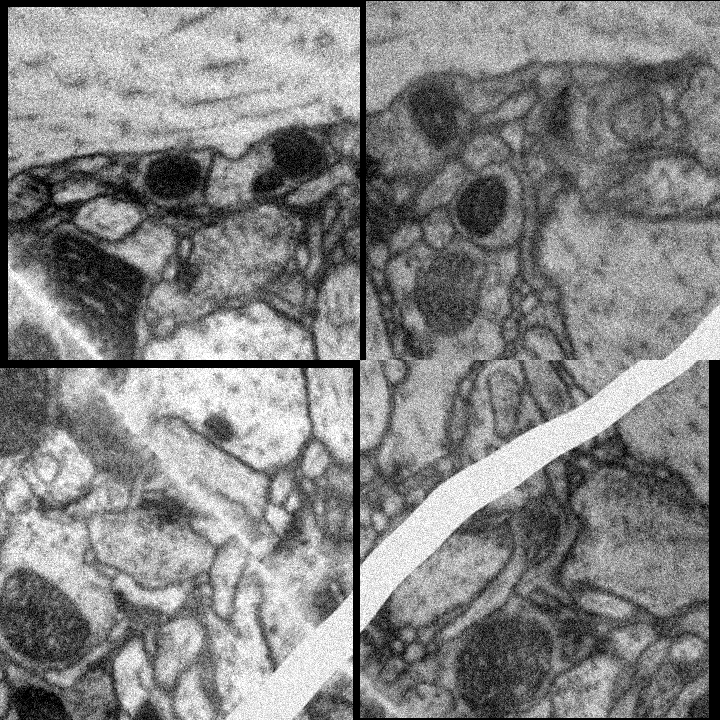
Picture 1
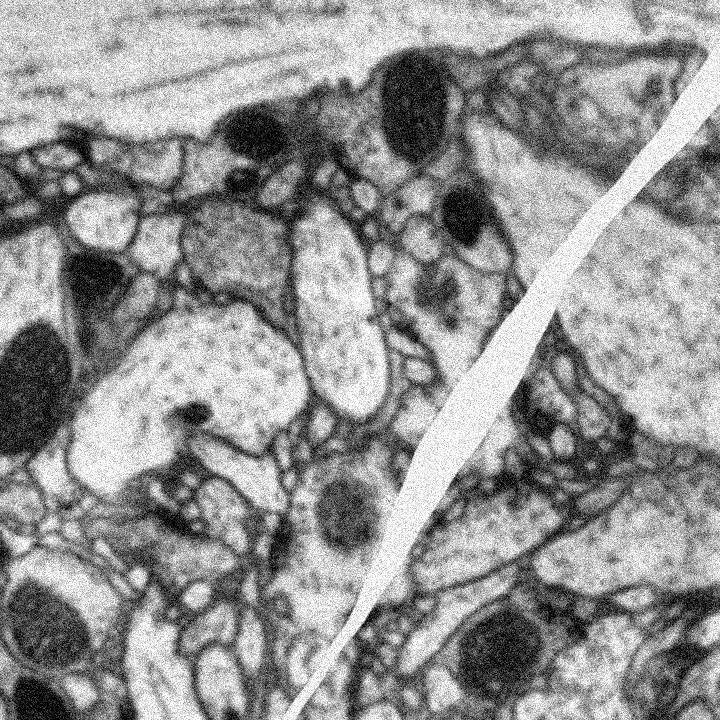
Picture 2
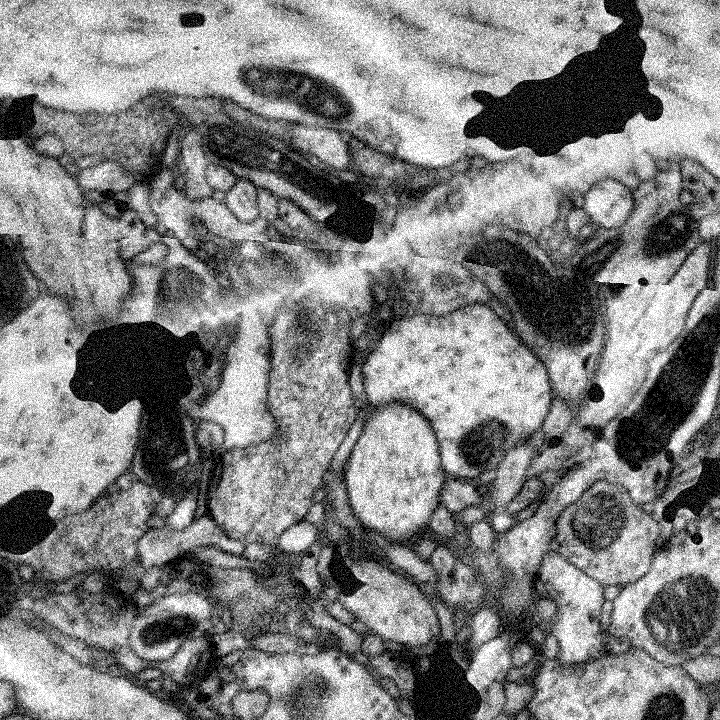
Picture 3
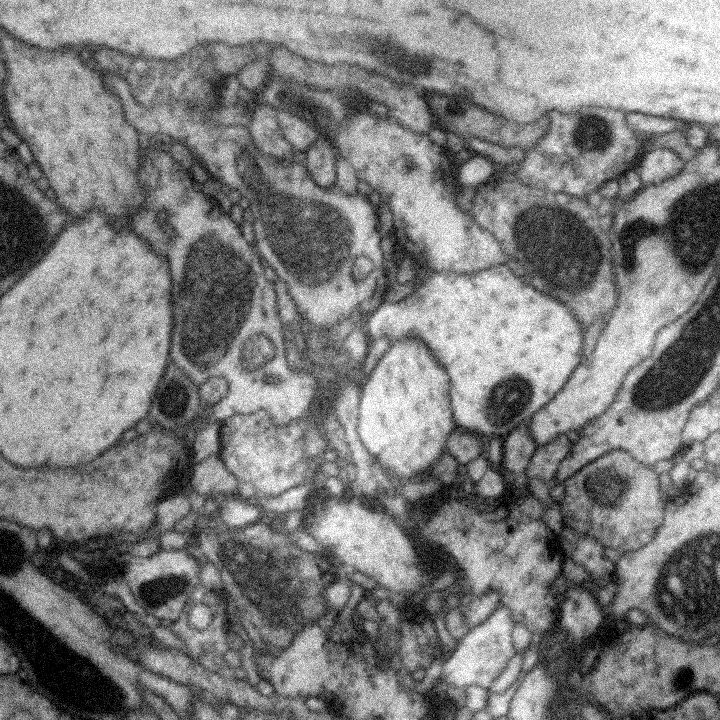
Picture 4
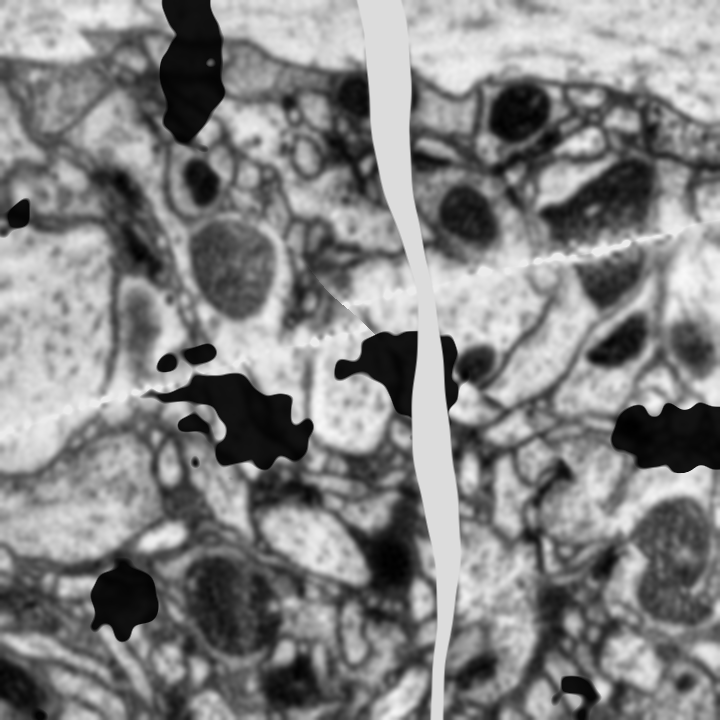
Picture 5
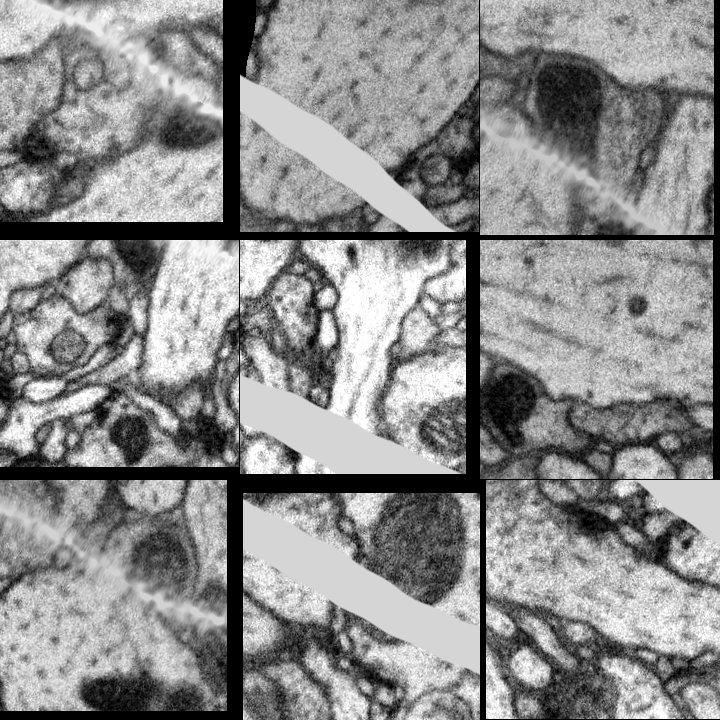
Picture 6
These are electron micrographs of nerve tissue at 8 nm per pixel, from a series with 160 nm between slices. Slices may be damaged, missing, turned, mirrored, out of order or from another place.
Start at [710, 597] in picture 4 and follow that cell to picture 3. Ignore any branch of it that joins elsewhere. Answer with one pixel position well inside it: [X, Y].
[675, 613]

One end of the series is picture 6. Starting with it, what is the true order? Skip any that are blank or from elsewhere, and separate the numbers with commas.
6, 2, 1, 5, 4, 3

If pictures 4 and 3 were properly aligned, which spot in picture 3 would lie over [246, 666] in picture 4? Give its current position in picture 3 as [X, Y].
[230, 708]

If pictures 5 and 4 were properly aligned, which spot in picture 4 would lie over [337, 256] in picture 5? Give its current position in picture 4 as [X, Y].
[434, 270]

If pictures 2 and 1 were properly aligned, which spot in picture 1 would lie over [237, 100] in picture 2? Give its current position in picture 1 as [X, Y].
[263, 118]

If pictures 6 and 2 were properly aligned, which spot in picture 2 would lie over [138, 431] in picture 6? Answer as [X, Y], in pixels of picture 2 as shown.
[382, 415]

